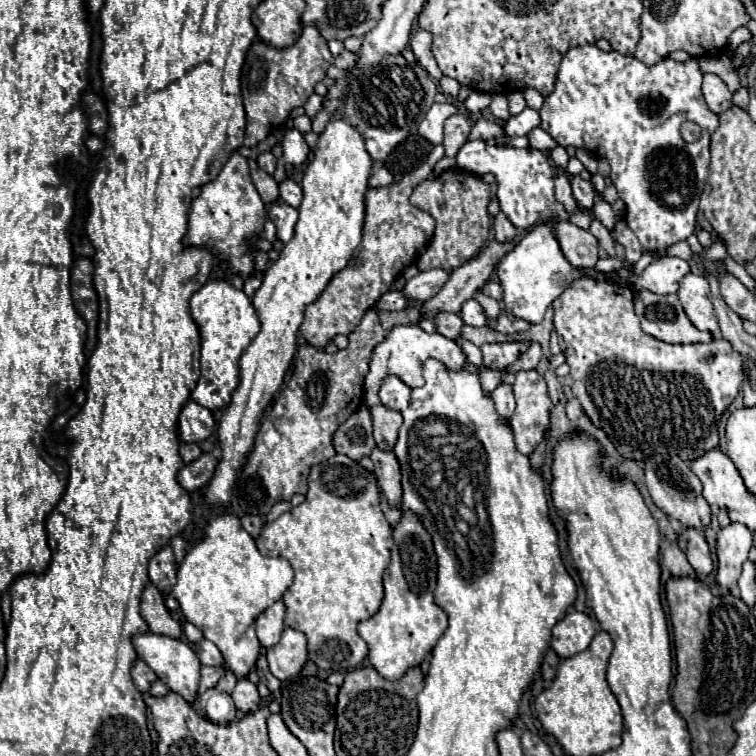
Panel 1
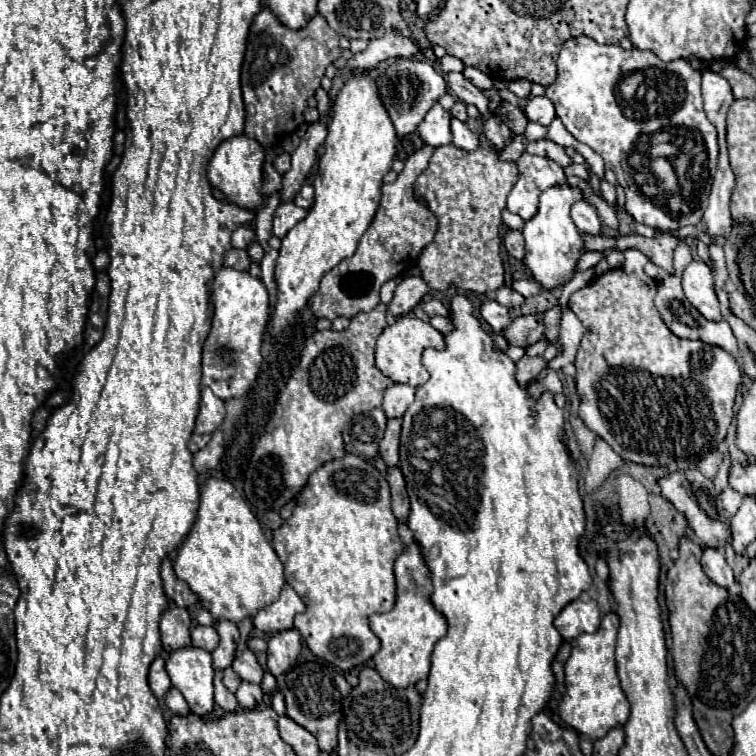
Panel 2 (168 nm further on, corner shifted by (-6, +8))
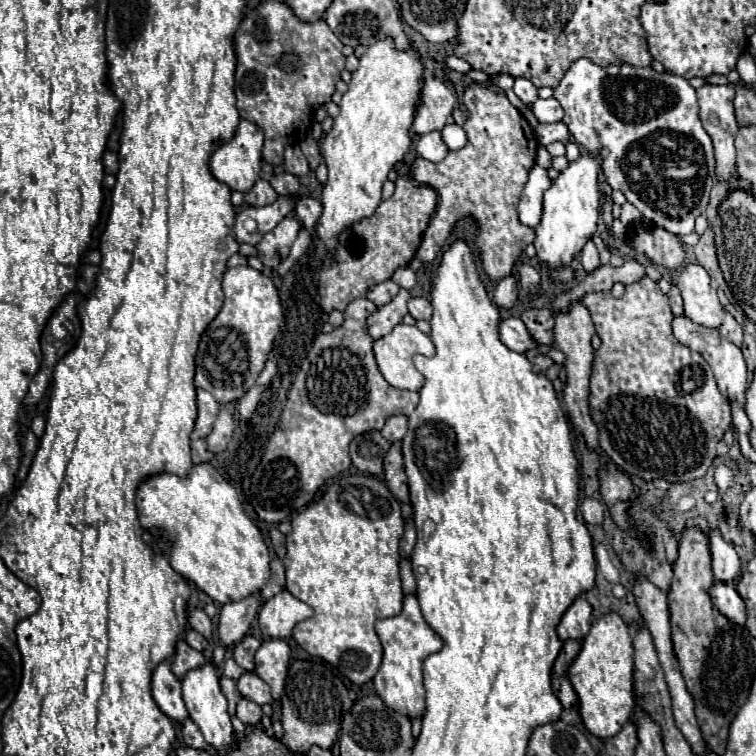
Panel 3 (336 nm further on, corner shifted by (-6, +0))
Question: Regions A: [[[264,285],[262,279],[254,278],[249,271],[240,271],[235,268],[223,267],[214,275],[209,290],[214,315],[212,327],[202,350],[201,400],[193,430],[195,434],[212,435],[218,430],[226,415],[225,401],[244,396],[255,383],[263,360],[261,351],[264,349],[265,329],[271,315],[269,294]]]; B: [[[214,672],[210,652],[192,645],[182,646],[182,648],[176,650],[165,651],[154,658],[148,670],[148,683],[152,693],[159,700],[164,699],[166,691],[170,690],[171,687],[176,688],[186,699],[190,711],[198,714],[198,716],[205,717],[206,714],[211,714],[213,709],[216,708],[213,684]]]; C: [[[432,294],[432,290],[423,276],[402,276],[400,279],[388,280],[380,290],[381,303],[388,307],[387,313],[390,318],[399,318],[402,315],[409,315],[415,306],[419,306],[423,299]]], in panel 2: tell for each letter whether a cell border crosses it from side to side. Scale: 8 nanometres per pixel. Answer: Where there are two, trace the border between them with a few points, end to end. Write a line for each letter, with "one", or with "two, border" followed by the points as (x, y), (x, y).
A: two, border (201, 387), (206, 386), (224, 401)
B: two, border (163, 653), (164, 668), (172, 686)
C: two, border (400, 279), (393, 292), (387, 305)

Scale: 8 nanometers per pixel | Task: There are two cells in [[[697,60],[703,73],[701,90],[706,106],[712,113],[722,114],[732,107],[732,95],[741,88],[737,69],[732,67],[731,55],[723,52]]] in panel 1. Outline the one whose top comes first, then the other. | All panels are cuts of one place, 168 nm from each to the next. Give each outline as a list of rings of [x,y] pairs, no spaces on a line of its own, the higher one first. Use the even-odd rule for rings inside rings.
[[[723,52],[716,56],[704,56],[697,59],[703,74],[716,74],[726,84],[731,93],[741,88],[737,69],[732,67],[731,55]]]
[[[703,74],[701,90],[706,106],[712,113],[719,115],[732,107],[733,93],[728,90],[726,84],[716,74]]]

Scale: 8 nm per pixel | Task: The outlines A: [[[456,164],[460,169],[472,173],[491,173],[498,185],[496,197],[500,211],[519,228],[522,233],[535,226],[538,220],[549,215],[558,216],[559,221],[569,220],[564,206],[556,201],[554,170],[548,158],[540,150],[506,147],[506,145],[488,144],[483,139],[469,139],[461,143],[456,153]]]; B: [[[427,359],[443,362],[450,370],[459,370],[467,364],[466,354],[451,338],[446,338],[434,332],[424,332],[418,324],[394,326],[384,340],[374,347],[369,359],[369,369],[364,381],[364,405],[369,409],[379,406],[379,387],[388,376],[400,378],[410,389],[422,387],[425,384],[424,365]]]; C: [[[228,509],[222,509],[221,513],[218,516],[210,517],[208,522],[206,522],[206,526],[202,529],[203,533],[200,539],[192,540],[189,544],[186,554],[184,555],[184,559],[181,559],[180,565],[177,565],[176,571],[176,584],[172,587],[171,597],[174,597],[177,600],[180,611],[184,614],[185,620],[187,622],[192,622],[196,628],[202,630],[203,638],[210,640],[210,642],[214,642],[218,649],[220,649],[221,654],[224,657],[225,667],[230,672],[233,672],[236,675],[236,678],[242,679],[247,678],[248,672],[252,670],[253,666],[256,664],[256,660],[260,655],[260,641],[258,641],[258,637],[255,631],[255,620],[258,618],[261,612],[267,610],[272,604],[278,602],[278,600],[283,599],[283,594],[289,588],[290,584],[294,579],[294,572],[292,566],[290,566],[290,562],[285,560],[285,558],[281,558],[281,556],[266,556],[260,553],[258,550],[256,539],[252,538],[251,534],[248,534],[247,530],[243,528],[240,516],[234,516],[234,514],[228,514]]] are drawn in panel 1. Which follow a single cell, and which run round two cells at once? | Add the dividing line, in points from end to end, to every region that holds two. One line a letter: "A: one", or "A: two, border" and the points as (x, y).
A: one
B: one
C: one

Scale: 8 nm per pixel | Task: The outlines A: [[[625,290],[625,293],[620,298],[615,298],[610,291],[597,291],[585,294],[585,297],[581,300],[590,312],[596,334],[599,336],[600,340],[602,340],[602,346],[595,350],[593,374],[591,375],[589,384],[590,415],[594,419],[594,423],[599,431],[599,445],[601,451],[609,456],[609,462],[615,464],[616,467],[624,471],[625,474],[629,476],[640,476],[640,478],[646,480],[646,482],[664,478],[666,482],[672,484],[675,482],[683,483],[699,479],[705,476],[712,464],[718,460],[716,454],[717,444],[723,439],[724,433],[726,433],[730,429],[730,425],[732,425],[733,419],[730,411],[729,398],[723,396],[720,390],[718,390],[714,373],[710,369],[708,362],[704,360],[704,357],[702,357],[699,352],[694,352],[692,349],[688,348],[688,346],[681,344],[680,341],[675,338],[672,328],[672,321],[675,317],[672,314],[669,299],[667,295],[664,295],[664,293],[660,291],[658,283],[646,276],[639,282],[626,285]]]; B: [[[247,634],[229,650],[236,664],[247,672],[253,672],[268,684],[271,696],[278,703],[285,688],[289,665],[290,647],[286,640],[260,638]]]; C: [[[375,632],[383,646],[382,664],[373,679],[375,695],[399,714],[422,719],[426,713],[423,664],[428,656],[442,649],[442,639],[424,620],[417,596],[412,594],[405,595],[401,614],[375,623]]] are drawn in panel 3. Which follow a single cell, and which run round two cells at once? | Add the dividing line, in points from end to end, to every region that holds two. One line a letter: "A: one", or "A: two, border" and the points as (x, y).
A: one
B: two, border (262, 638), (253, 655), (253, 671)
C: one

